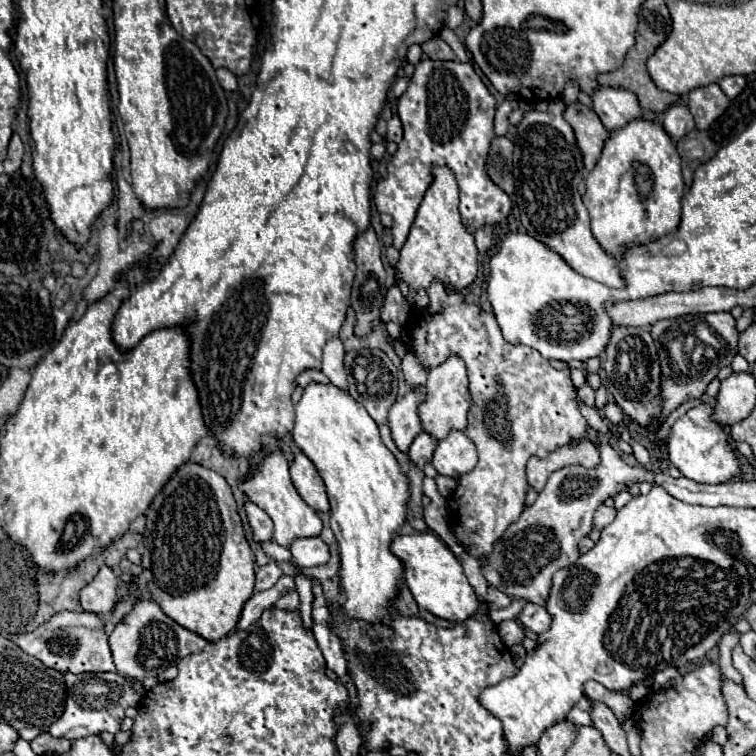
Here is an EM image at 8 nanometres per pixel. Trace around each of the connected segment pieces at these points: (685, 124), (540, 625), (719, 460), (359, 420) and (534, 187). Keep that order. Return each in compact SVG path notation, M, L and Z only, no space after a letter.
M675 103L665 111L665 119L663 119L663 129L669 133L669 137L673 141L683 139L687 133L691 133L695 129L695 121L691 117L691 111L687 109L687 105L683 103Z
M527 603L519 615L519 621L525 629L531 629L535 633L543 633L551 627L551 615L545 609L545 605L537 603Z
M701 403L689 409L671 427L667 449L669 449L669 461L683 473L683 477L695 483L719 485L733 481L741 473L741 461L733 451L733 447L729 445L725 429L717 421L713 421L711 415L713 415L713 403Z
M311 383L309 387L305 387L305 393L301 397L301 401L295 405L295 429L293 429L293 439L295 439L295 445L313 461L313 465L317 467L317 471L321 473L323 481L325 481L325 487L327 487L327 495L329 495L329 503L331 503L331 529L337 537L337 543L339 543L339 557L341 557L341 567L339 567L339 585L345 593L345 603L343 603L343 609L345 609L345 615L349 619L357 619L357 621L367 621L371 625L377 625L377 623L383 623L383 625L391 625L393 621L393 607L391 603L397 599L397 593L401 589L401 583L403 583L403 563L399 561L399 557L395 557L391 553L391 541L397 537L399 533L399 527L405 523L407 519L407 501L409 501L409 477L401 471L397 459L393 457L393 453L383 445L381 437L379 437L379 427L377 423L371 419L371 415L363 409L363 405L359 405L349 393L343 393L341 389L337 389L335 385L321 385L321 383Z
M561 99L551 101L547 111L531 109L517 125L513 157L515 193L511 199L519 207L521 225L531 237L561 255L563 261L577 273L619 289L627 283L621 277L617 261L601 249L589 227L589 213L579 193L579 183L585 177L583 157L577 147L573 127L563 119L563 109L565 103Z

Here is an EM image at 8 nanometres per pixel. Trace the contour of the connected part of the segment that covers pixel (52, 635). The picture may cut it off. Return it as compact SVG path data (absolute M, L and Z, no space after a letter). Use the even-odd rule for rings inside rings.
M61 611L47 623L39 625L31 633L21 633L13 637L13 643L21 647L27 655L43 661L47 667L57 669L61 673L91 673L115 671L113 657L109 655L109 643L107 643L107 633L105 633L105 623L89 611Z

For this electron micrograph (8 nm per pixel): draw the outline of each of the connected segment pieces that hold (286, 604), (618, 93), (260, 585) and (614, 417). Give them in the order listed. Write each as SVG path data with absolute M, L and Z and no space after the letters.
M293 589L293 591L289 591L289 593L285 593L277 603L275 603L275 607L277 609L297 609L299 607L299 593Z
M601 87L593 95L593 111L601 117L603 125L611 131L625 127L629 121L643 117L637 95L623 89Z
M275 561L263 565L257 569L255 573L255 591L265 591L265 589L271 589L271 585L275 585L275 581L281 577L281 569L277 567Z
M607 403L605 405L605 409L603 409L603 413L605 413L605 417L611 421L611 423L621 423L621 419L625 417L625 413L615 405L615 403Z

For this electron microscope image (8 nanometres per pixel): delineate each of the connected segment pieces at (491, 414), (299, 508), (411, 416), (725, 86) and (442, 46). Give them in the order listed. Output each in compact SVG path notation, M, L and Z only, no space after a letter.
M439 281L431 285L429 293L429 307L423 311L413 309L411 319L405 327L405 341L409 343L409 351L423 359L427 369L443 363L451 353L457 353L469 371L469 391L473 395L473 405L469 411L469 425L467 435L475 441L479 463L473 471L461 475L459 485L449 499L447 507L447 523L451 525L459 543L467 549L471 557L475 557L481 565L487 565L487 557L493 551L493 545L501 539L511 523L515 523L525 507L527 495L527 477L525 477L525 463L531 455L545 457L551 449L567 445L571 439L585 439L587 437L587 421L579 413L573 383L569 377L569 369L553 369L539 351L527 345L511 345L503 339L501 329L493 313L485 313L479 305L467 305L459 291L451 291Z
M273 451L271 455L267 455L261 463L261 469L251 479L243 481L241 489L255 505L259 505L273 519L275 523L273 541L279 543L281 547L291 547L291 543L297 537L315 537L321 533L321 519L315 513L315 509L311 509L295 491L289 477L289 465L281 451Z
M415 387L405 393L405 397L397 399L395 405L391 407L389 413L389 427L393 441L401 451L407 451L413 439L421 431L421 421L419 421L419 405L425 401L425 387Z
M741 75L723 77L723 79L719 81L719 87L723 89L723 93L725 93L729 99L735 99L735 97L743 91L743 87L745 87L745 77L741 77Z
M433 37L431 41L425 41L421 45L421 49L423 49L423 53L429 59L439 59L439 61L453 61L453 59L457 59L455 53L451 51L451 47L443 39L439 39L439 37Z

